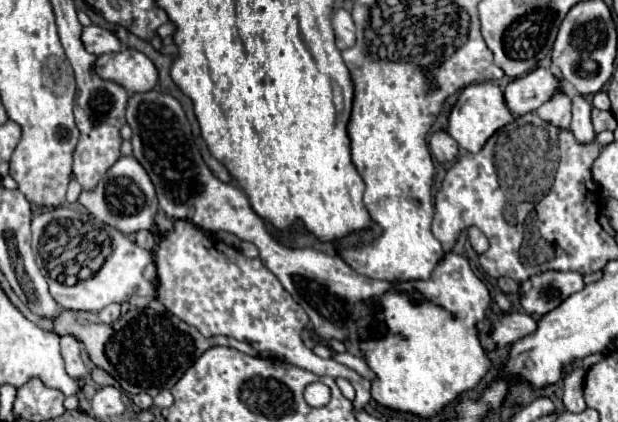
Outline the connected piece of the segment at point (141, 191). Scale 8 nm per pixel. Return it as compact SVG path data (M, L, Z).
M121 156L103 176L93 192L81 192L79 204L83 204L97 220L117 228L123 234L135 234L139 230L153 230L153 216L157 214L155 188L141 164L133 156Z

